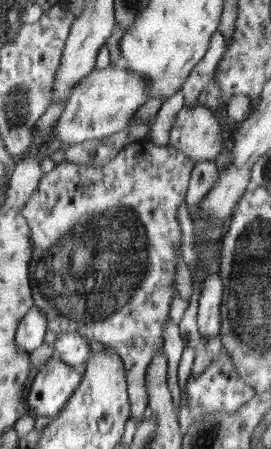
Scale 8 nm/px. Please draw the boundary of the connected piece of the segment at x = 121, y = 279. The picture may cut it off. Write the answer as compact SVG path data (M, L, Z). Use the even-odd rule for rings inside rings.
M147 139L146 142L125 145L119 153L106 165L94 167L91 165L74 164L64 161L53 170L45 173L39 181L37 191L21 209L31 229L33 250L30 264L28 265L28 277L30 277L30 289L32 289L33 306L38 307L47 317L47 329L56 335L62 333L76 333L82 337L88 337L113 349L123 361L127 373L127 390L130 401L130 413L136 418L136 425L144 419L144 412L148 407L147 387L145 386L145 373L148 364L155 353L163 347L162 334L164 334L164 322L169 319L170 304L174 299L174 287L176 280L176 255L182 241L182 231L178 222L178 207L187 196L189 176L192 173L194 163L184 156L175 146L155 146Z

